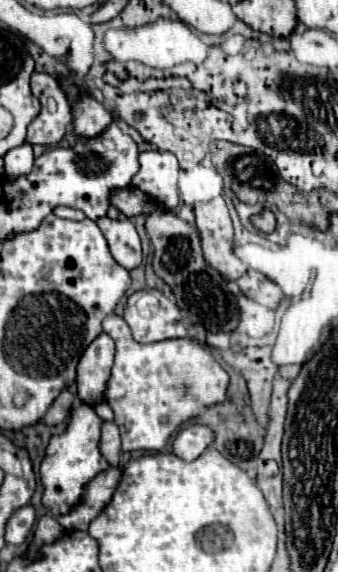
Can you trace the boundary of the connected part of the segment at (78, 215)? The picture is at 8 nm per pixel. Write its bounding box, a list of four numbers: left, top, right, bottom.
[53,207,84,221]

